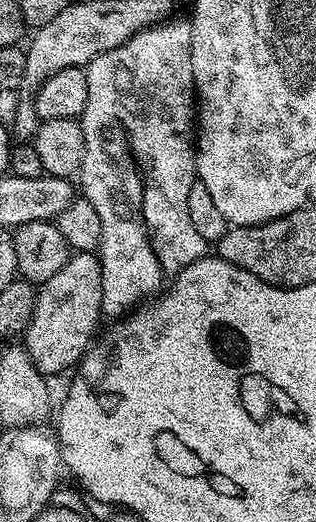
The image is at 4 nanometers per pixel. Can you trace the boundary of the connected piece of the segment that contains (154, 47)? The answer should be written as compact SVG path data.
M177 18L141 30L124 45L96 56L96 60L85 67L88 104L80 119L84 131L84 164L76 175L86 198L94 198L94 194L102 194L102 190L118 190L118 186L122 186L122 190L126 190L126 186L130 186L130 190L144 190L146 229L156 243L158 263L170 276L208 254L204 236L196 232L188 216L188 192L192 192L196 181L196 95L190 22Z

